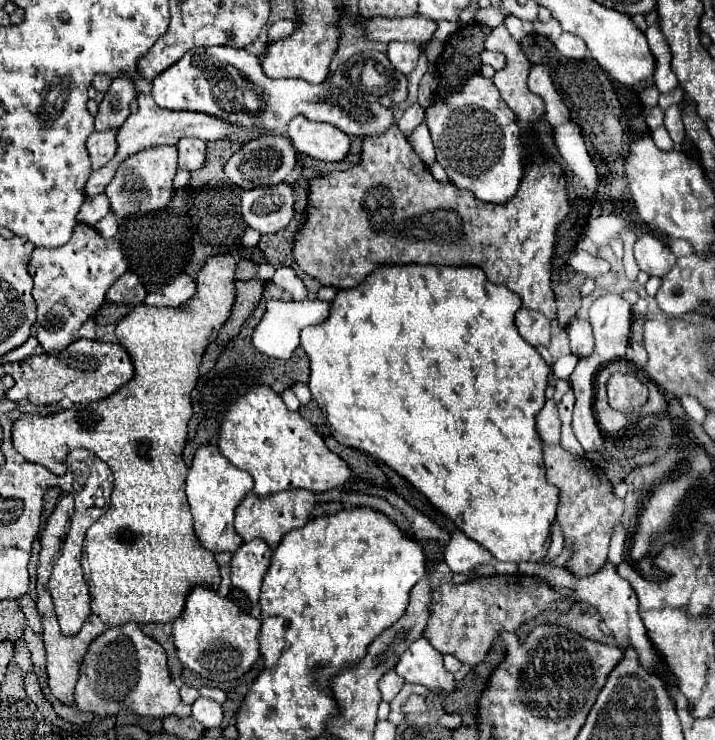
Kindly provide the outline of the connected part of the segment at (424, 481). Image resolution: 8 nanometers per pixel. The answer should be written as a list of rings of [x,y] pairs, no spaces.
[[[383,266],[377,268],[371,276],[365,278],[363,284],[351,290],[339,290],[329,318],[319,326],[309,326],[301,332],[301,346],[309,354],[311,360],[311,376],[309,390],[317,400],[321,412],[327,418],[331,428],[331,436],[351,448],[363,450],[381,462],[385,462],[391,470],[403,476],[409,484],[413,484],[427,500],[447,518],[455,522],[455,526],[487,548],[499,562],[543,562],[549,550],[551,524],[555,520],[555,510],[559,504],[559,488],[549,484],[545,478],[543,466],[543,442],[535,428],[535,416],[545,404],[545,388],[551,366],[537,354],[537,350],[527,344],[517,328],[515,328],[515,312],[521,308],[521,298],[505,286],[489,284],[485,272],[475,266]]]

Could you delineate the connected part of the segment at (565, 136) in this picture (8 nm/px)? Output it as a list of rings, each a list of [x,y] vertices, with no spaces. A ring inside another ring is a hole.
[[[565,122],[555,128],[555,144],[569,166],[569,170],[583,180],[583,184],[589,190],[595,190],[599,186],[599,174],[595,168],[595,162],[591,160],[583,134],[575,122]]]

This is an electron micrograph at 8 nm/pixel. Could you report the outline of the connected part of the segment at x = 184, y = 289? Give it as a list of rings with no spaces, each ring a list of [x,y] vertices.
[[[179,274],[171,284],[167,284],[161,292],[153,292],[145,298],[147,306],[169,306],[179,308],[197,292],[195,280],[191,280],[187,274]]]

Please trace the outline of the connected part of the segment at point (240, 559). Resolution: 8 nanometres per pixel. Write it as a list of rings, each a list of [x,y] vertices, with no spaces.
[[[251,540],[241,544],[231,558],[231,582],[241,588],[249,600],[255,604],[259,600],[261,582],[269,568],[273,550],[261,540]]]

